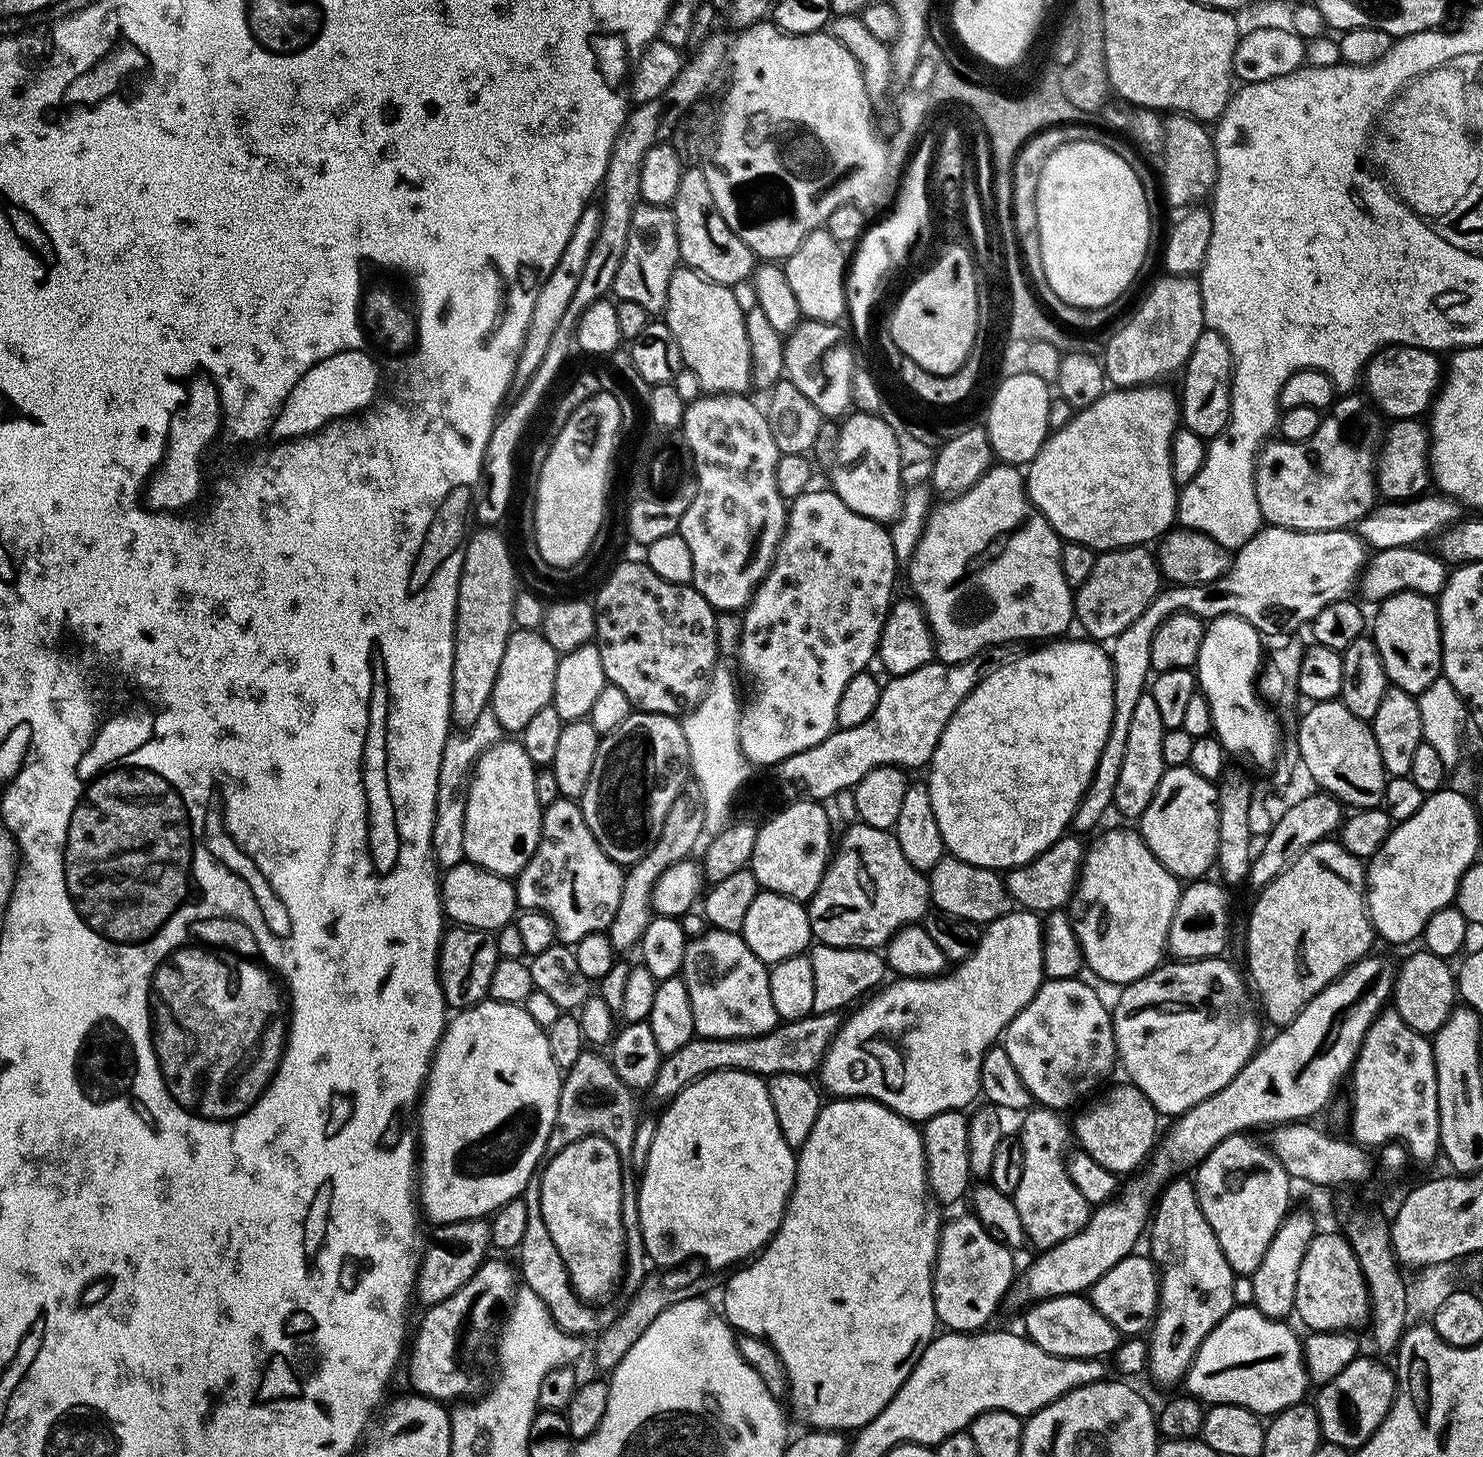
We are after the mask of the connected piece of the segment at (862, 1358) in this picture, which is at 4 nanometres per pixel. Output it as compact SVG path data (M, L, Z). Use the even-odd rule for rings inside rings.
M836 1098L831 1101L833 1104L825 1103L820 1109L818 1118L814 1122L814 1130L810 1130L810 1138L798 1149L796 1158L796 1185L792 1187L792 1197L788 1200L788 1208L784 1212L784 1217L780 1223L780 1228L772 1235L765 1248L760 1249L758 1255L747 1261L743 1266L737 1267L731 1273L732 1277L728 1280L728 1285L724 1288L724 1308L722 1315L729 1325L735 1326L741 1333L748 1333L751 1336L760 1337L772 1345L773 1350L778 1354L778 1358L785 1364L786 1374L788 1375L788 1386L790 1389L790 1399L792 1398L792 1408L796 1411L796 1416L800 1420L808 1423L807 1427L812 1430L859 1430L865 1428L881 1410L890 1403L894 1394L906 1382L906 1378L914 1370L914 1366L922 1358L928 1343L934 1339L938 1332L938 1321L934 1310L934 1290L932 1289L932 1274L936 1267L936 1251L940 1245L940 1230L942 1219L940 1220L941 1209L934 1203L930 1195L930 1181L928 1178L928 1168L924 1164L924 1138L921 1129L913 1121L905 1116L900 1116L894 1110L890 1110L884 1104L876 1100L865 1100L863 1098Z

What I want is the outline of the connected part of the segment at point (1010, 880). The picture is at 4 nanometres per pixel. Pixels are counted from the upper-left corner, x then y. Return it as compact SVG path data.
M1065 834L1038 858L1017 868L1007 869L1004 885L1012 895L1013 905L1019 906L1023 911L1037 914L1061 911L1075 894L1076 883L1080 881L1080 870L1084 865L1086 844L1079 839L1083 840L1079 835Z

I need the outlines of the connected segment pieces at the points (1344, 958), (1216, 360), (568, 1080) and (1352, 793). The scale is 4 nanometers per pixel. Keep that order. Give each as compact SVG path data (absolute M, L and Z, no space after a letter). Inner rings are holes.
M1335 839L1320 840L1306 849L1285 872L1278 874L1278 878L1263 885L1259 892L1260 897L1248 916L1247 975L1262 1005L1263 1015L1268 1015L1276 1026L1283 1026L1289 1024L1350 965L1356 964L1373 951L1374 929L1366 907L1366 864L1350 854Z
M1205 330L1194 342L1190 358L1182 369L1184 385L1178 388L1178 416L1183 427L1194 434L1211 438L1224 431L1232 405L1232 355L1230 346L1218 333Z
M586 1050L578 1058L575 1068L567 1069L560 1085L560 1110L562 1119L558 1130L551 1136L550 1148L553 1153L562 1151L569 1141L576 1137L588 1136L588 1128L604 1128L604 1136L617 1146L628 1146L634 1138L638 1113L633 1089L618 1078L607 1055L595 1056L595 1051ZM583 1068L592 1068L580 1076Z
M1338 698L1315 701L1308 708L1298 724L1296 745L1317 787L1354 810L1379 807L1388 775L1371 725L1354 716Z

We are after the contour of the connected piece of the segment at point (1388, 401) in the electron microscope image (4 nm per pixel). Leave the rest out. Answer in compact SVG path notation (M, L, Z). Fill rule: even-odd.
M1405 344L1381 348L1369 360L1366 369L1366 380L1368 376L1366 396L1376 411L1387 417L1389 421L1423 417L1431 409L1442 383L1442 360L1440 364L1436 356L1439 355L1431 348L1415 348Z

